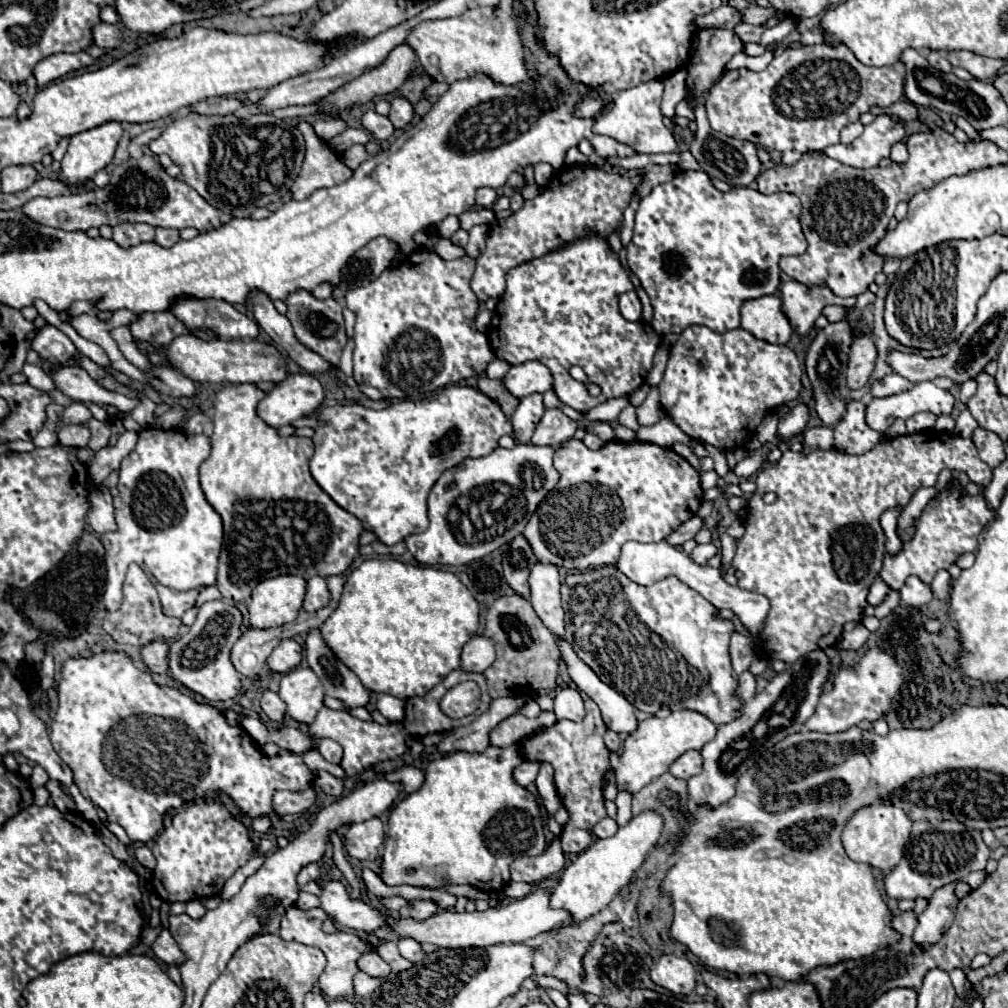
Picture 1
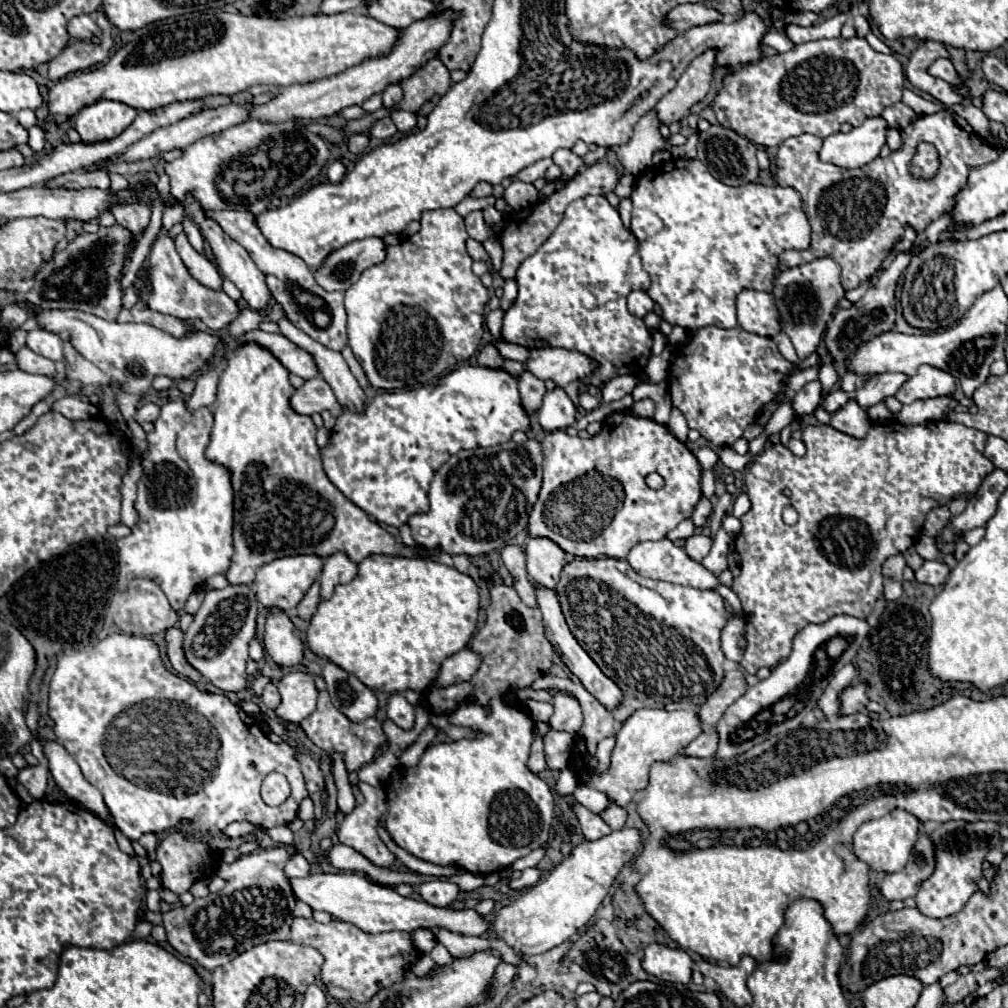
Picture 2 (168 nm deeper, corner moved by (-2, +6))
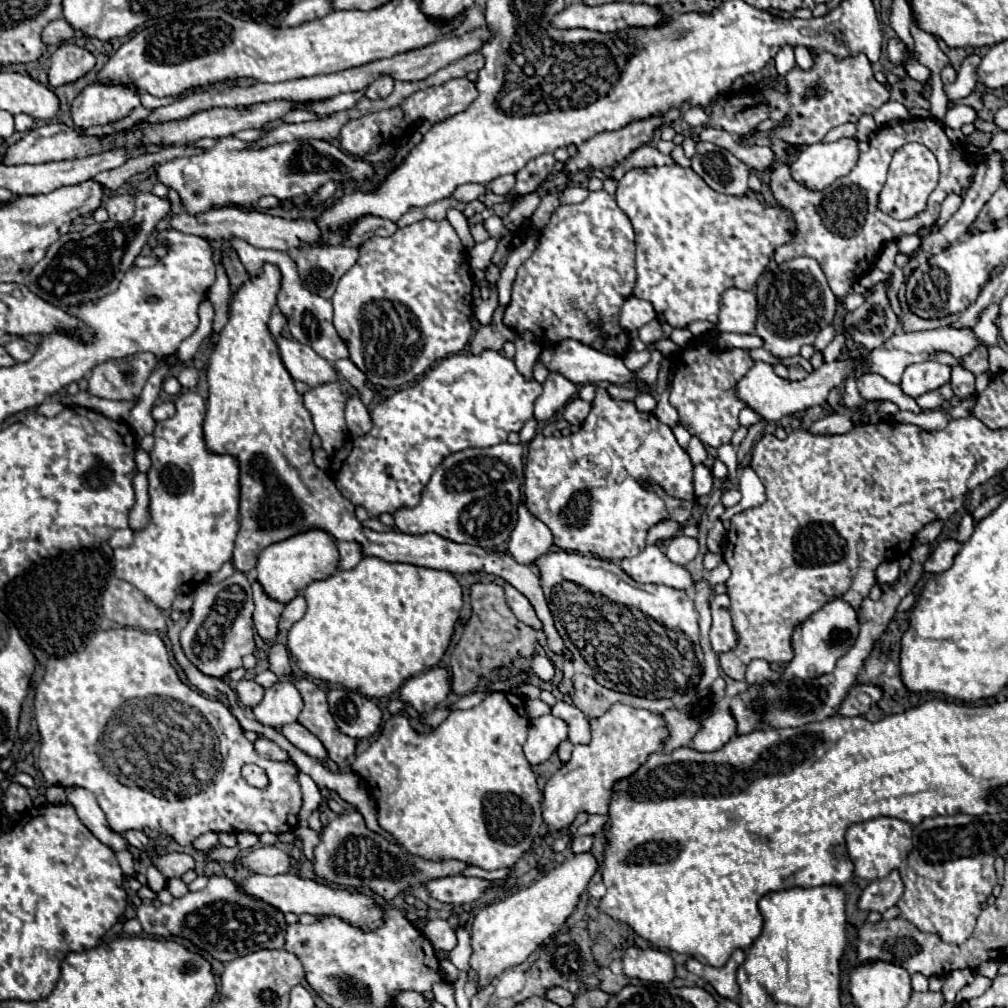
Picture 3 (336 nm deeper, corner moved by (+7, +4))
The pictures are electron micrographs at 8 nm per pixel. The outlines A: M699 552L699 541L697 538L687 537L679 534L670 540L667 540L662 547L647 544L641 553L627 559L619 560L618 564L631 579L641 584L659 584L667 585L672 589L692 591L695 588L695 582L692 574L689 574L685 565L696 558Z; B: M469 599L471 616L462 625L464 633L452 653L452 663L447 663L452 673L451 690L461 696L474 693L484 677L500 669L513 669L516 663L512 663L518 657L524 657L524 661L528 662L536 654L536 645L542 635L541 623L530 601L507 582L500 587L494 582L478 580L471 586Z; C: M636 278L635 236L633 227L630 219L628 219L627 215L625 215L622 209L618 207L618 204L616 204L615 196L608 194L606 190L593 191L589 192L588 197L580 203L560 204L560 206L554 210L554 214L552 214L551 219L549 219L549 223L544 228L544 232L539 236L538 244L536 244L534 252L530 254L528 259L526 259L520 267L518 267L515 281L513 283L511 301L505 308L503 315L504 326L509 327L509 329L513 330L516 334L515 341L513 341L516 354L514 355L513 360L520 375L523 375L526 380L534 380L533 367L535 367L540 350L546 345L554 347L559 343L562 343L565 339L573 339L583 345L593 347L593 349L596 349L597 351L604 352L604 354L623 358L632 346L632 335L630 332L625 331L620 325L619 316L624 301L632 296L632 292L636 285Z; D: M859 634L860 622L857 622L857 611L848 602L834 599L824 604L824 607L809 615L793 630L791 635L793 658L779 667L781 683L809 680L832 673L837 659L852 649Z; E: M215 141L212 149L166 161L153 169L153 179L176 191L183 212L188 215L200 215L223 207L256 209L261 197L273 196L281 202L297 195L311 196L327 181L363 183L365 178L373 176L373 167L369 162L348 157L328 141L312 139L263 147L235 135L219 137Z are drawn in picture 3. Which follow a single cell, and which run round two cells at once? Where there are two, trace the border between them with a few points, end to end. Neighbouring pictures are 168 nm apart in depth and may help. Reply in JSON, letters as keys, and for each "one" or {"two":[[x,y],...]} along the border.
{"A":{"two":[[663,548],[664,553],[673,562],[684,566]]},"B":{"two":[[503,587],[504,598],[511,612],[521,622],[525,622],[539,631]]},"C":{"two":[[516,334],[527,330],[543,347]]},"D":"one","E":"one"}

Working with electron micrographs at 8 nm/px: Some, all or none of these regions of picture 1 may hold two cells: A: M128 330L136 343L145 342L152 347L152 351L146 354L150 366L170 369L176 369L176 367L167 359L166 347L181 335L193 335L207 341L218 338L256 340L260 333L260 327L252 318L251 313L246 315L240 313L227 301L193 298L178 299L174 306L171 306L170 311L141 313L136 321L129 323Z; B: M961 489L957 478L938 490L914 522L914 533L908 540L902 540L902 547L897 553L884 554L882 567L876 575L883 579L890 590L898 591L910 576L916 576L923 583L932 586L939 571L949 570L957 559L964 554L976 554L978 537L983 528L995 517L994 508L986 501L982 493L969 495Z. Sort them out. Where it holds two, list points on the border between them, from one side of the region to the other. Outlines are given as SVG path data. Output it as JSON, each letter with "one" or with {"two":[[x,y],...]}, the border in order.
{"A":{"two":[[170,311],[188,327],[192,329],[200,327],[210,328],[218,337]]},"B":"one"}

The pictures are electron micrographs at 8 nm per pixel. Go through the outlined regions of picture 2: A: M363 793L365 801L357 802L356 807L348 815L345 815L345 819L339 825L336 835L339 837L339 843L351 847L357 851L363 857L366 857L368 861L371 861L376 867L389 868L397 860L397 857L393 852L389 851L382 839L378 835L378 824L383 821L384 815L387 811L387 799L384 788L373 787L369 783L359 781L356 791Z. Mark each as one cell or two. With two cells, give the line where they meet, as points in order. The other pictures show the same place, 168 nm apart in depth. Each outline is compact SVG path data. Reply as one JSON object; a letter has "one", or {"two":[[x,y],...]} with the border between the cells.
{"A":"one"}

